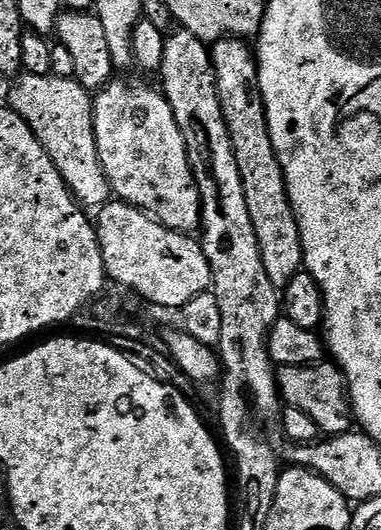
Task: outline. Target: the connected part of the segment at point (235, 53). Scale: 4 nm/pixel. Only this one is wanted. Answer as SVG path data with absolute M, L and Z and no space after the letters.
M222 37L210 49L212 71L216 74L216 94L222 107L222 115L228 129L228 139L232 151L236 154L236 163L240 172L240 182L244 188L246 207L250 215L250 223L260 249L260 259L264 264L270 283L277 287L288 284L291 277L302 269L302 254L300 252L300 229L296 226L296 217L292 214L292 205L288 202L288 190L284 188L284 173L276 162L276 152L270 143L268 124L264 119L264 101L256 83L256 63L253 50L248 49L249 42L239 37Z

